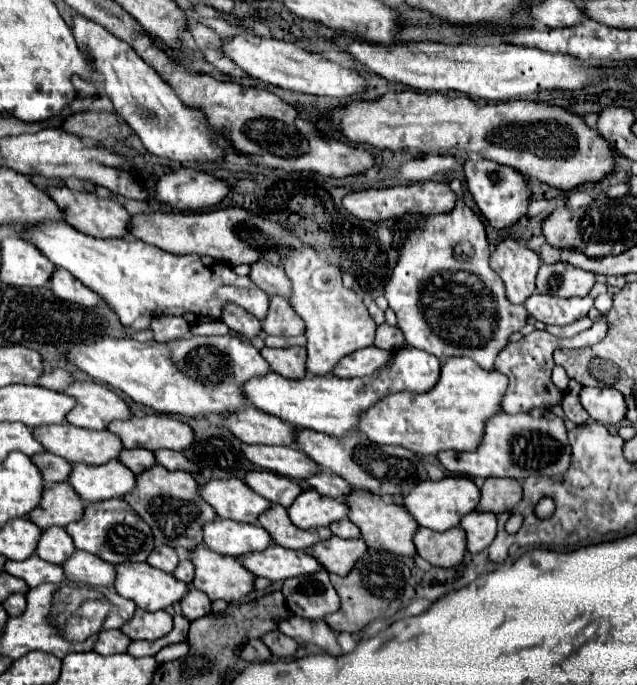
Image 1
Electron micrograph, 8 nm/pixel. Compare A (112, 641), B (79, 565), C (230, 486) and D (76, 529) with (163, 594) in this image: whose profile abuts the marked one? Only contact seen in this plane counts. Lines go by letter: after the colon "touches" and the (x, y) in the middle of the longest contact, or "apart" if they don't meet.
A: apart
B: touches (115, 576)
C: apart
D: touches (131, 561)

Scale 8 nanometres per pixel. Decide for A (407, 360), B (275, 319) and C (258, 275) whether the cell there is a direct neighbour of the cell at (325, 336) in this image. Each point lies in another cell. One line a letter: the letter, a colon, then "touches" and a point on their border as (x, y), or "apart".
A: touches (319, 375)
B: touches (298, 314)
C: touches (289, 279)

